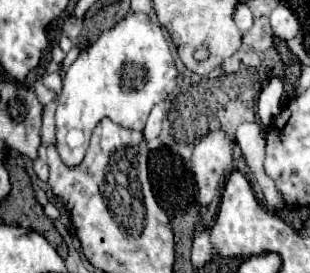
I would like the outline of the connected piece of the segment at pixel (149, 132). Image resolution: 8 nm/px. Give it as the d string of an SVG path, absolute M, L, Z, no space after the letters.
M153 111L153 113L149 115L143 131L144 137L147 141L159 136L161 132L162 119L163 113L159 113L159 111Z

